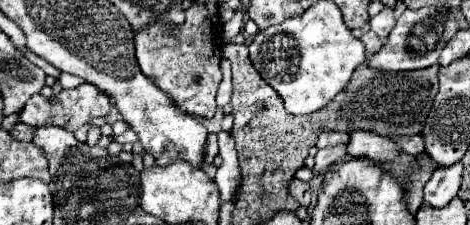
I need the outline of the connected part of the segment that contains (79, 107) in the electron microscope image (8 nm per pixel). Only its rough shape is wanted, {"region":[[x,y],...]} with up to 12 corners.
{"region":[[91,84],[27,100],[21,122],[69,132],[107,116],[109,98]]}

